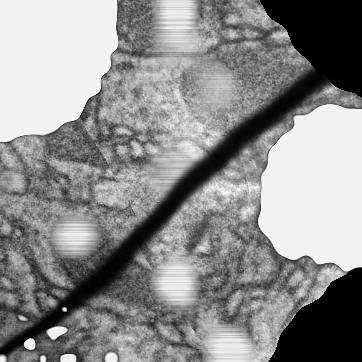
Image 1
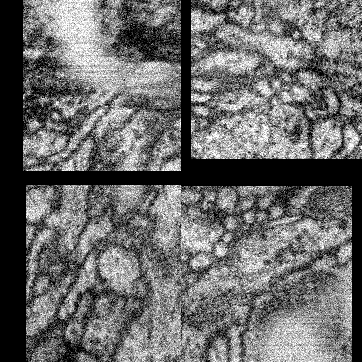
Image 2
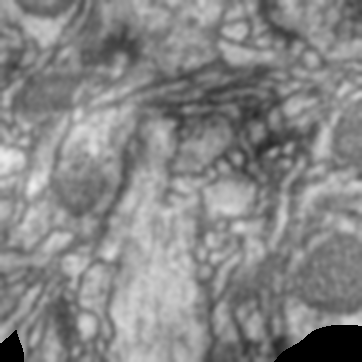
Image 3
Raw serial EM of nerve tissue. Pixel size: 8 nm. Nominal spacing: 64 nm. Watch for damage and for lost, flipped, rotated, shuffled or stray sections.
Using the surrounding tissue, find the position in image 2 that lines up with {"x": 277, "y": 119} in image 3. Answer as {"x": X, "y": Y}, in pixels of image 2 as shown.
{"x": 319, "y": 142}

